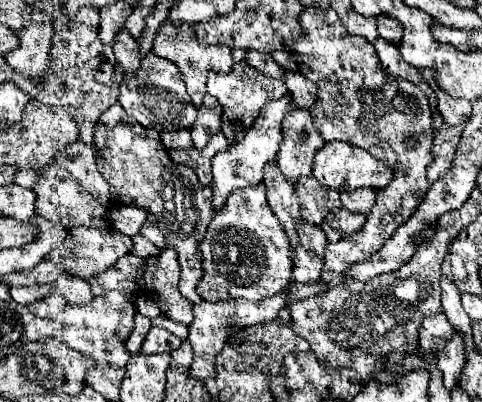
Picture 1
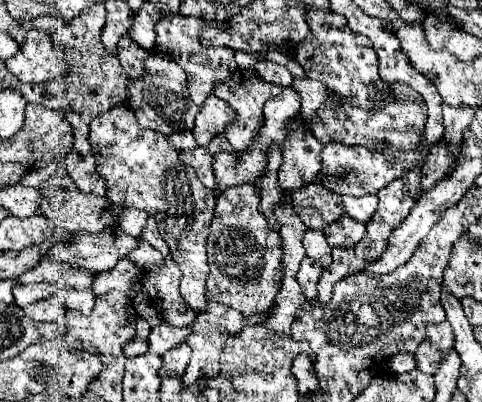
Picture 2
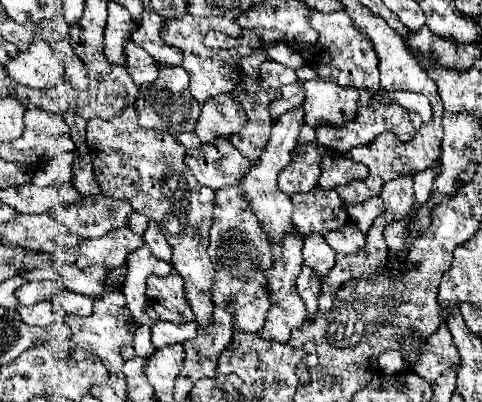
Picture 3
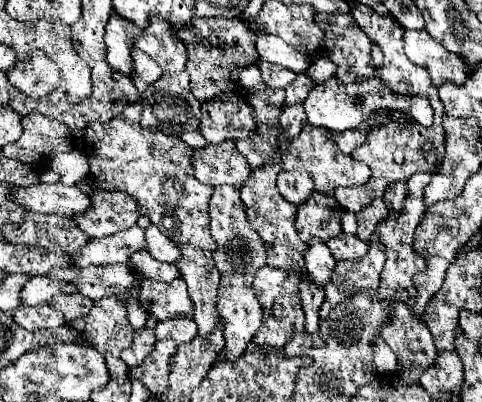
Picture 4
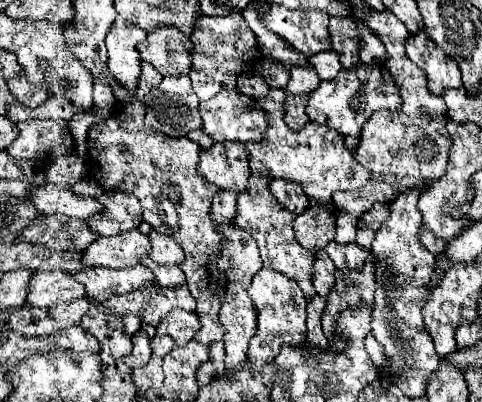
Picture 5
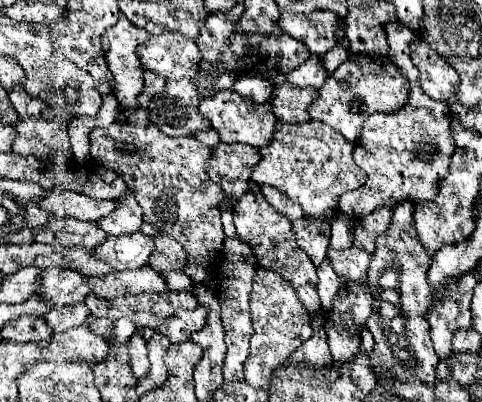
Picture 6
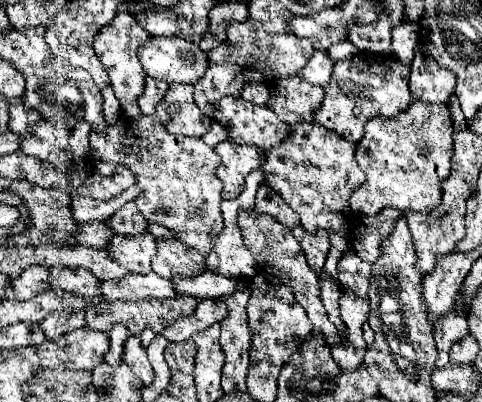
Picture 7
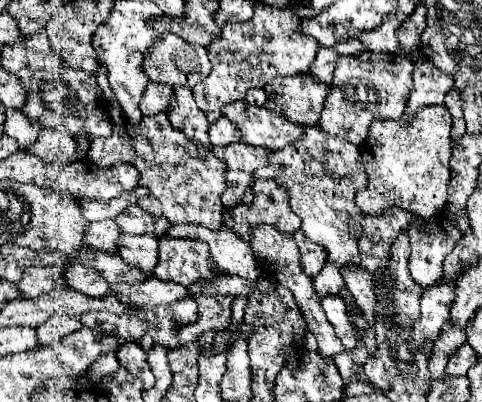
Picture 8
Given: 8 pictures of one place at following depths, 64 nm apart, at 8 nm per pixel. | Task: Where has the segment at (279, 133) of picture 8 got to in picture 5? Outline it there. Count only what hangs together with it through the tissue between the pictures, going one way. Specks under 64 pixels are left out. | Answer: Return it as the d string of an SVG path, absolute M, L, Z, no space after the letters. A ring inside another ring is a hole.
M224 90L224 92L216 94L212 100L200 102L200 116L202 116L204 132L214 142L228 142L228 140L252 142L252 140L260 140L262 132L268 128L266 116L258 108L258 104L250 96L240 94L238 90Z

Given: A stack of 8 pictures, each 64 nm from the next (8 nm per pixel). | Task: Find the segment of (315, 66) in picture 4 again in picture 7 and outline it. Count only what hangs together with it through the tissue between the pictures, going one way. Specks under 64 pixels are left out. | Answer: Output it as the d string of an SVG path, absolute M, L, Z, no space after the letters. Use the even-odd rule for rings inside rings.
M344 40L344 42L340 42L340 44L334 44L334 46L328 50L328 56L330 56L332 62L340 62L340 60L344 60L344 58L350 58L352 54L356 54L356 50L348 44L348 40Z

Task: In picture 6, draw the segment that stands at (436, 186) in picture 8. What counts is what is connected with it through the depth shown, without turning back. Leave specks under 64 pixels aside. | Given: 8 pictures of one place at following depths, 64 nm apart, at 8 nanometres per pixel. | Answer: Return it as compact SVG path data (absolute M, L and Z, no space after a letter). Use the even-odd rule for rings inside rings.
M400 22L384 24L384 32L390 46L388 58L408 78L410 92L408 102L404 104L404 108L400 108L400 112L376 112L364 122L364 130L354 146L354 160L362 170L366 170L368 182L358 190L346 192L338 198L340 210L356 218L364 216L366 212L374 212L380 206L392 208L396 206L396 202L406 198L410 198L414 204L424 204L432 200L432 196L436 196L438 182L448 174L448 164L454 148L450 136L448 104L424 96L420 88L420 72L410 60L408 48L412 40L416 40L416 34Z

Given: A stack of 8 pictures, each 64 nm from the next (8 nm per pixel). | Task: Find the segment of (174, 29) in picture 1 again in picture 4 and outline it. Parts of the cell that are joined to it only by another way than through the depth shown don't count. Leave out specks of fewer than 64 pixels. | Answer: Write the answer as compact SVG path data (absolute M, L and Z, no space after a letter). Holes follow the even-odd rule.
M194 18L186 28L174 30L174 36L178 40L182 40L186 46L186 52L188 52L186 70L190 72L190 90L200 102L210 100L210 98L218 96L220 92L232 92L238 86L240 72L250 62L258 60L258 52L254 46L256 38L252 36L252 32L248 32L248 28L244 28L244 22L240 18L232 18L232 20ZM210 34L218 34L224 40L224 44L222 46L210 46L208 44Z

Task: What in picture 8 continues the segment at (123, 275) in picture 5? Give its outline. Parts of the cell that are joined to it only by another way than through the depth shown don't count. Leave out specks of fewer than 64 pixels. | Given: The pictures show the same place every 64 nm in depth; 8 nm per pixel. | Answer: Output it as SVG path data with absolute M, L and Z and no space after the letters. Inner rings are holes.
M156 276L146 278L144 282L138 284L116 284L110 286L110 294L114 294L116 298L140 306L140 308L154 308L154 306L164 306L164 304L172 304L176 300L188 298L188 290L182 284L172 284L172 282L164 282L158 280Z

